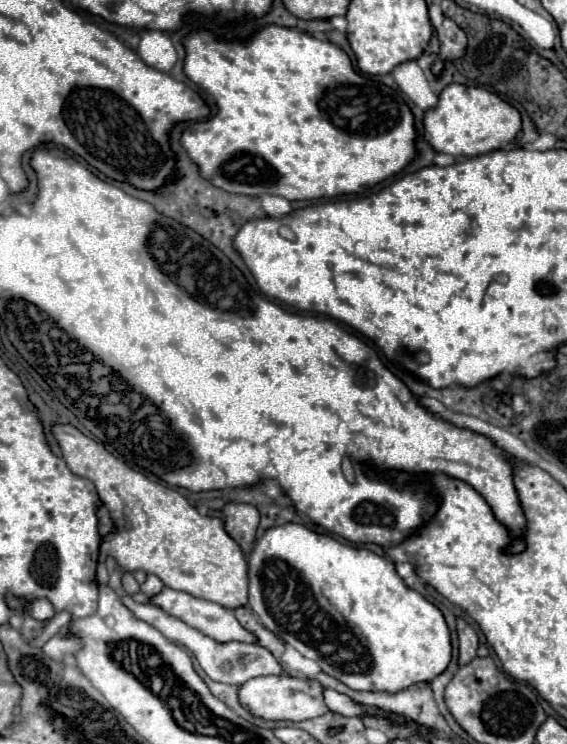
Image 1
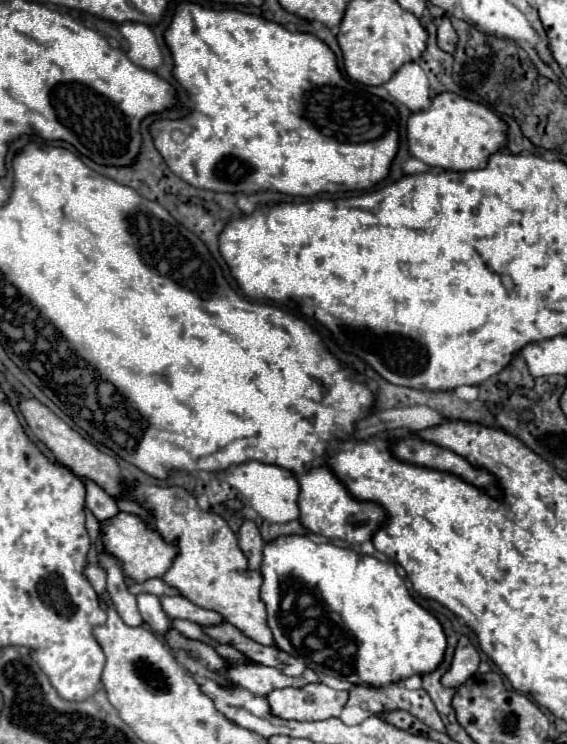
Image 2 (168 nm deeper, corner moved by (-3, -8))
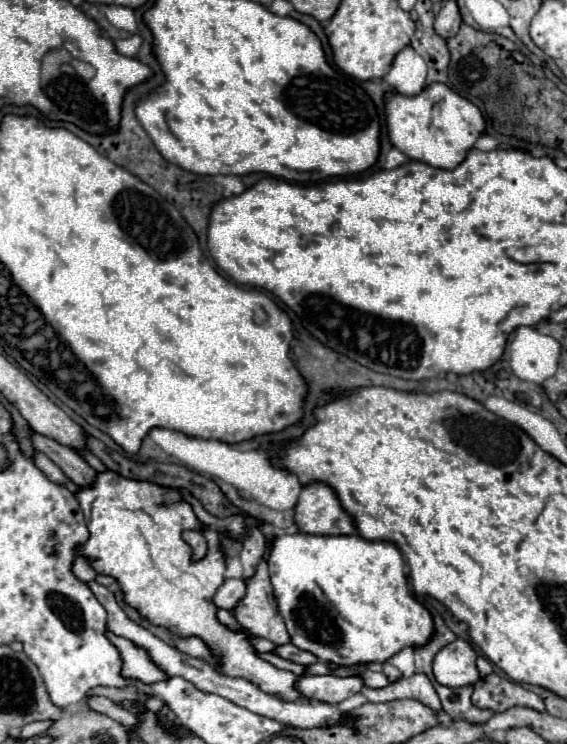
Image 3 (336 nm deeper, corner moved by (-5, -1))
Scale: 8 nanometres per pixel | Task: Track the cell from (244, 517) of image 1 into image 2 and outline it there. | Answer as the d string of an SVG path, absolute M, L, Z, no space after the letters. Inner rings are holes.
M244 521L238 529L238 541L240 541L240 549L248 559L248 567L250 569L258 569L262 563L262 547L264 541L260 537L260 531L256 527L254 521Z

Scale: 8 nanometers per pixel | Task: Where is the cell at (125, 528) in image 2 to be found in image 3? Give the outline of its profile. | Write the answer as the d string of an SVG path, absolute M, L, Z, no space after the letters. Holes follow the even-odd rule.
M106 470L106 472L96 474L96 480L92 486L80 488L76 492L76 500L84 512L86 526L90 532L90 538L84 544L80 544L76 548L76 552L98 574L112 576L118 582L126 604L136 608L140 612L140 616L146 618L148 622L152 622L154 626L162 626L178 638L196 636L200 640L204 640L204 644L210 648L210 652L214 652L214 658L218 658L218 662L214 664L216 672L226 674L226 676L246 678L248 682L256 684L262 692L274 694L274 696L288 700L288 702L304 700L304 696L296 688L296 680L298 680L296 674L292 674L288 670L280 670L280 668L272 666L270 662L258 658L258 652L252 646L250 636L244 630L230 630L228 626L220 624L220 620L216 616L218 606L212 602L216 590L224 584L224 570L226 570L226 558L224 558L224 552L220 550L218 532L204 526L196 518L192 506L182 500L182 492L178 488L166 488L166 486L160 486L154 482L132 480L132 478L126 478L118 472ZM186 528L200 530L208 542L208 552L198 562L192 560L192 548L180 536L182 530L186 530Z

